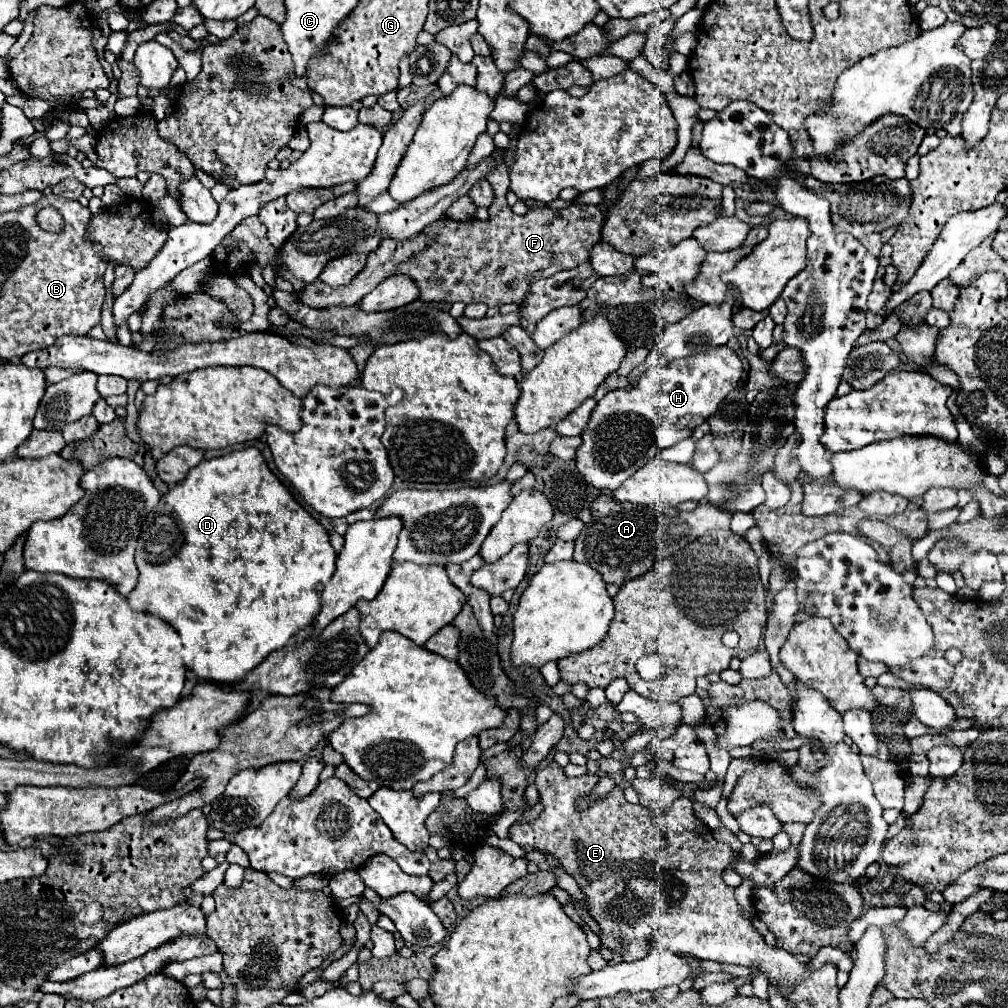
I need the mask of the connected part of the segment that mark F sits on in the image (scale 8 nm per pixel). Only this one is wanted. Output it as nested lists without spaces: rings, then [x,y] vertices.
[[[504,159],[498,161],[488,181],[496,195],[488,221],[440,219],[430,227],[430,231],[436,229],[434,245],[400,265],[400,273],[420,285],[420,299],[486,303],[488,307],[522,303],[534,281],[588,261],[590,249],[600,241],[602,213],[596,205],[570,205],[566,209],[536,207],[526,215],[516,215],[506,203],[510,179]]]

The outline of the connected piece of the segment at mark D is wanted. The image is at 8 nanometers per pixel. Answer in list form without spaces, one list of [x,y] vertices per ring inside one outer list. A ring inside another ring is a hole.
[[[248,447],[248,449],[232,451],[224,457],[202,461],[188,473],[188,477],[184,481],[176,483],[174,487],[168,489],[168,493],[162,495],[156,509],[152,509],[152,513],[148,513],[142,533],[138,537],[136,567],[140,571],[140,577],[138,577],[134,591],[128,595],[128,601],[134,609],[152,613],[152,615],[164,619],[166,623],[170,623],[178,631],[178,635],[182,639],[184,663],[200,679],[216,681],[216,683],[236,683],[236,681],[246,679],[246,675],[256,665],[260,665],[268,653],[284,647],[300,629],[304,629],[306,625],[310,625],[314,621],[314,617],[320,611],[320,591],[324,589],[324,585],[328,583],[328,579],[334,573],[334,561],[336,561],[336,553],[328,541],[328,531],[294,499],[294,495],[268,469],[262,453],[256,447]]]

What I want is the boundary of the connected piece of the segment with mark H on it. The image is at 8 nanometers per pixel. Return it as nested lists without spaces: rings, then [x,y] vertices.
[[[728,345],[708,349],[706,353],[672,361],[666,367],[654,367],[648,369],[636,387],[630,389],[616,389],[610,391],[604,399],[598,401],[596,409],[592,411],[590,423],[586,431],[582,433],[582,445],[576,453],[576,465],[580,475],[594,485],[596,489],[618,489],[624,479],[628,479],[632,473],[636,473],[640,467],[644,467],[650,459],[654,459],[662,449],[676,445],[678,441],[692,435],[694,427],[704,423],[710,415],[716,413],[718,405],[726,399],[730,391],[738,385],[742,377],[742,361]]]

